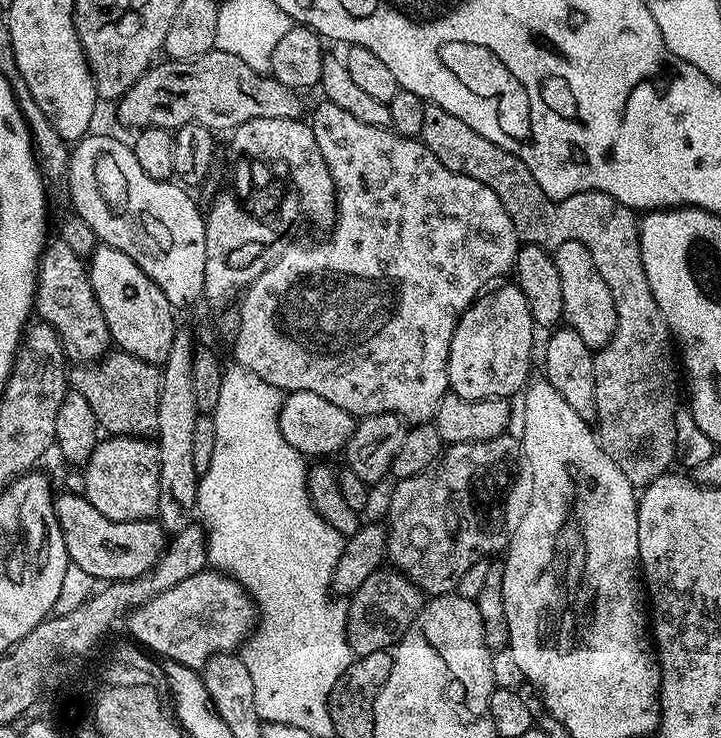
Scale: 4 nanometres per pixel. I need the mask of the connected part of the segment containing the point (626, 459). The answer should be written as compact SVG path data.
M425 103L426 114L422 121L419 139L450 170L458 174L466 174L470 178L478 178L482 186L490 186L494 194L506 206L510 218L514 222L516 235L525 244L542 246L555 250L562 242L578 242L590 250L590 258L594 258L594 266L598 274L602 274L602 282L610 286L610 294L614 298L616 311L616 329L601 348L595 349L594 362L594 406L596 419L594 431L600 441L602 450L614 458L614 466L626 474L633 488L643 490L650 482L665 475L668 468L676 460L676 439L674 438L674 414L681 407L680 392L676 389L676 372L678 376L678 356L674 351L674 341L668 331L668 323L654 302L654 290L650 290L650 282L646 282L646 270L642 266L642 250L640 249L640 220L637 213L627 208L622 202L610 198L610 194L601 192L579 192L565 200L552 200L534 182L534 174L519 156L502 150L502 146L494 146L490 138L482 138L478 130L470 130L462 118L454 118L450 110L442 110L442 106Z

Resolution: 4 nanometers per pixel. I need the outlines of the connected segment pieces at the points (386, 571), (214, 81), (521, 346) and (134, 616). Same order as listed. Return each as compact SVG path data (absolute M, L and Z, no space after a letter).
M384 566L370 574L348 600L346 638L353 657L383 652L399 644L425 603L425 593L401 572Z
M215 50L202 54L202 58L194 58L193 60L170 60L165 59L164 64L161 62L153 63L152 67L147 72L142 74L142 78L138 78L138 82L134 82L134 86L130 86L130 90L126 90L126 94L120 97L115 105L116 116L131 130L139 130L141 128L166 128L175 130L186 126L187 124L197 124L198 126L206 126L213 130L225 128L231 130L236 128L242 122L250 122L250 118L294 118L301 119L305 115L304 104L300 101L301 93L294 88L288 88L282 82L278 82L272 75L262 72L250 70L250 66L246 66L246 62L242 62L242 58L234 58L234 54L226 54L225 52L217 52Z
M504 283L477 296L454 330L448 359L448 387L453 396L467 400L512 398L516 391L517 395L529 383L533 375L534 325L530 306L516 283Z
M205 570L178 582L178 586L170 586L145 604L137 604L127 613L127 620L131 639L137 645L165 661L200 670L218 652L235 653L255 629L258 613L252 597L236 579Z

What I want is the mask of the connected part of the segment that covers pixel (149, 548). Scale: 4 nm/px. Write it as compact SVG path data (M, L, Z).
M64 492L55 497L56 502L56 517L60 519L60 529L62 530L62 542L66 542L66 554L68 555L69 561L78 566L82 566L82 570L86 570L86 574L90 574L98 582L115 582L117 580L133 580L138 578L142 574L146 574L156 565L156 561L159 560L160 556L163 555L166 547L166 533L163 526L160 525L159 519L149 518L146 520L111 520L106 518L106 514L102 514L98 510L94 510L94 506L85 498L82 494L76 496L72 492Z

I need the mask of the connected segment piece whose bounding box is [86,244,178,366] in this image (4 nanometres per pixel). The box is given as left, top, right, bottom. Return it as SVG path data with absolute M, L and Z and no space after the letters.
M109 244L97 246L91 256L87 257L86 267L90 286L94 286L94 294L102 306L102 314L106 314L106 326L110 326L113 345L119 351L129 352L134 358L144 360L147 364L163 365L165 358L170 354L170 346L178 331L176 320L172 317L173 306L163 290L141 270L138 262L134 262L134 258L122 254L122 250L114 250Z

